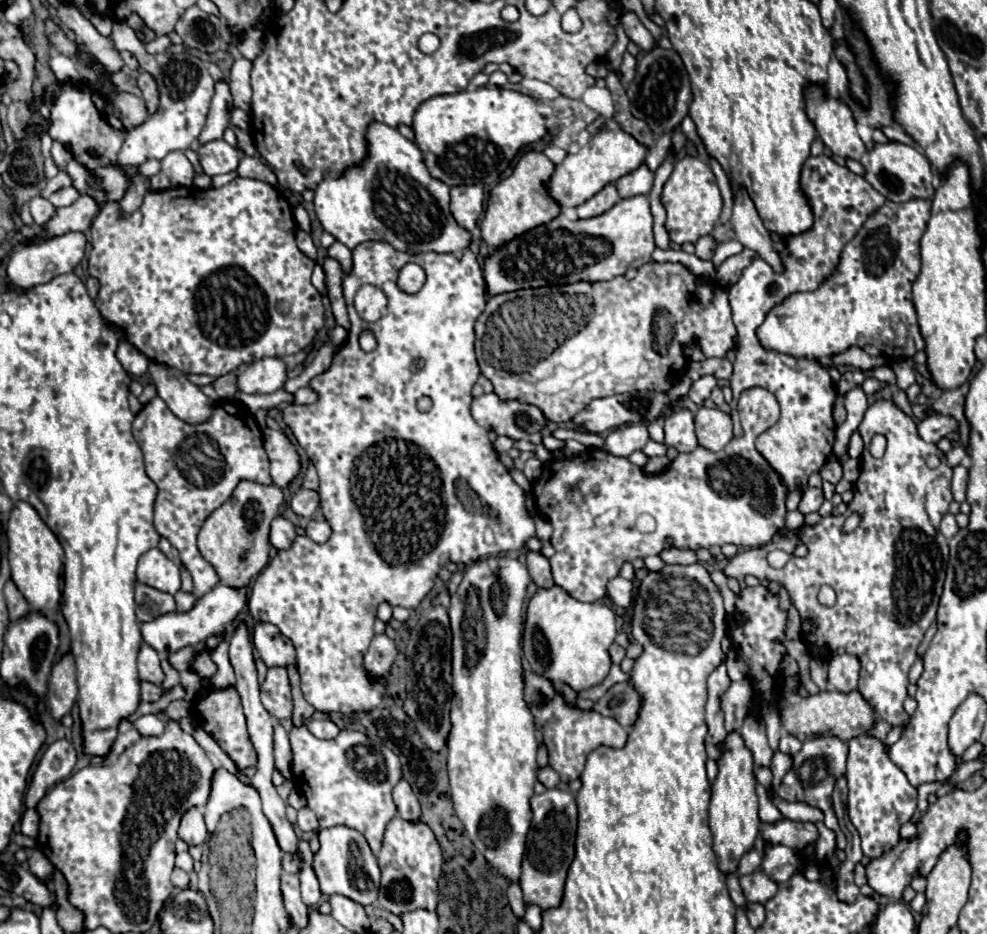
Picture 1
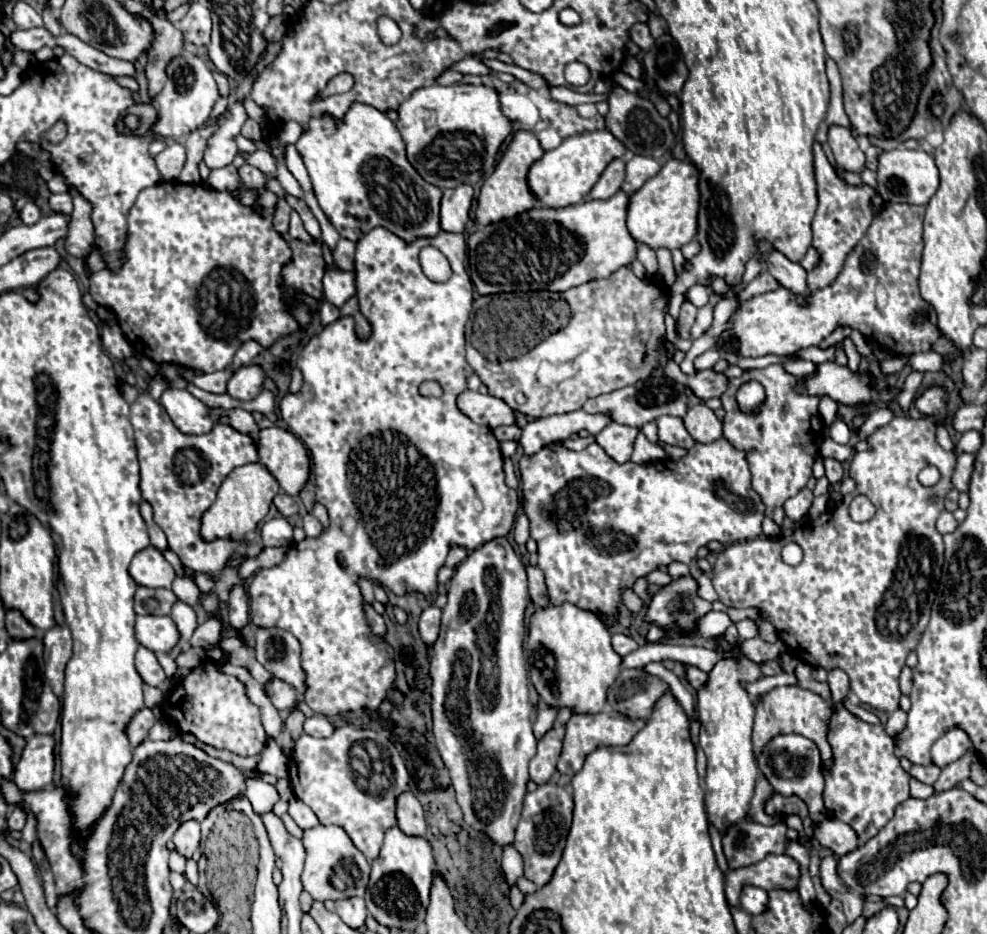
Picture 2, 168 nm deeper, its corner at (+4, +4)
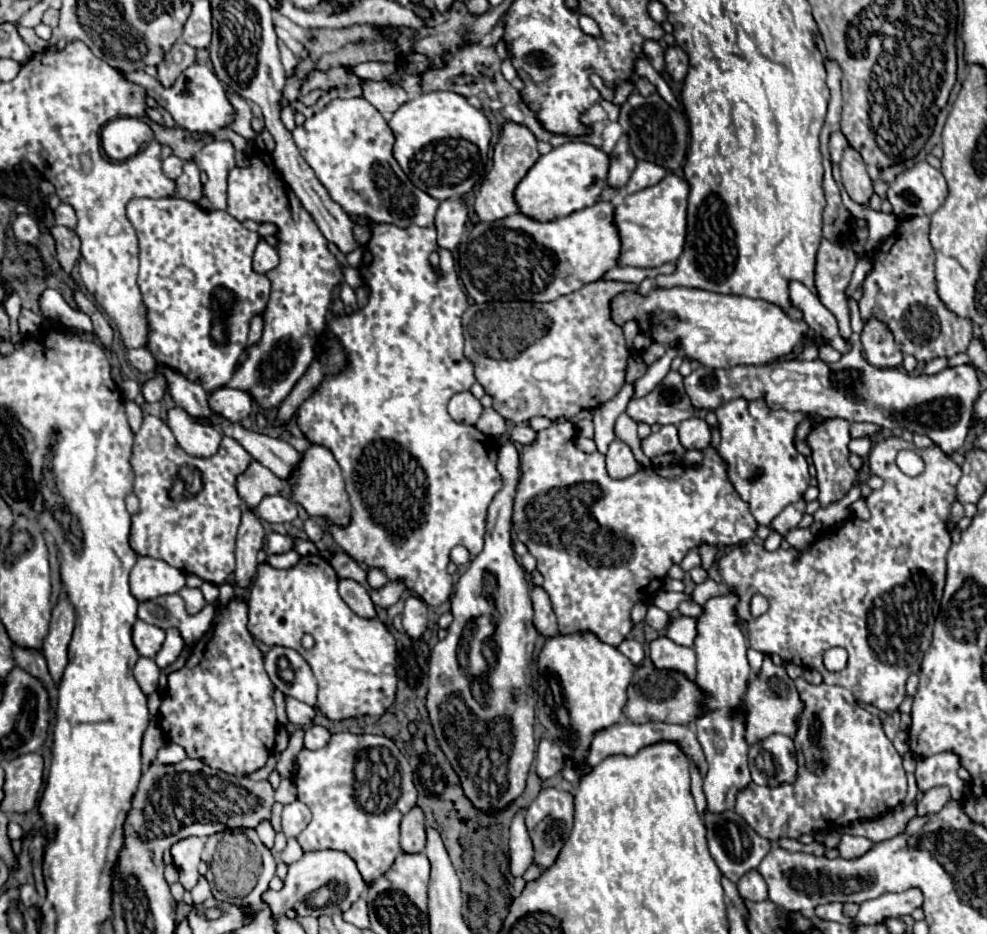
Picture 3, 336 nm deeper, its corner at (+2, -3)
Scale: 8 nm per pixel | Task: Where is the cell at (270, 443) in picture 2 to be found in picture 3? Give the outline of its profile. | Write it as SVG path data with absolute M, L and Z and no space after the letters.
M310 446L310 450L304 452L302 462L296 466L294 474L290 476L288 486L290 486L292 498L296 502L300 502L310 516L326 518L336 526L350 524L352 508L350 508L350 500L348 500L348 492L346 492L344 480L342 480L342 470L340 470L338 462L334 460L334 456L332 456L332 452L328 448Z

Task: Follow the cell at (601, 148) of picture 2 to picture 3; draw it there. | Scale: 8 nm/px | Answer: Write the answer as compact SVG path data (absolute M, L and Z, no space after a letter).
M574 140L552 148L548 154L540 156L538 162L528 170L528 174L518 182L514 190L518 210L538 222L550 222L554 218L568 216L576 210L596 204L604 186L608 184L608 164L610 158L604 150L584 142Z

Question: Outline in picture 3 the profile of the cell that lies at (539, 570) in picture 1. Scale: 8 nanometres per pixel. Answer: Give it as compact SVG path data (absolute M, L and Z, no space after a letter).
M534 588L530 596L532 596L532 602L534 602L534 626L546 638L556 636L558 624L556 624L556 616L554 616L554 610L550 606L548 594L544 592L544 588Z

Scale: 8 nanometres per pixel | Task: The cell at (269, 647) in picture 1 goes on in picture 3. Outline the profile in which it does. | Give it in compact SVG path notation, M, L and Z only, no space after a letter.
M274 646L264 656L266 672L272 684L290 698L296 698L308 706L316 704L316 680L306 660L292 648Z

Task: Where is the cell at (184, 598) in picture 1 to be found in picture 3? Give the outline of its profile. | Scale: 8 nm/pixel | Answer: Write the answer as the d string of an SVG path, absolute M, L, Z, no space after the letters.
M174 628L166 630L166 640L164 640L160 652L154 658L156 664L158 664L158 668L164 668L164 666L172 664L178 658L178 654L180 654L182 648L184 648L184 640L182 640L180 632L174 630Z

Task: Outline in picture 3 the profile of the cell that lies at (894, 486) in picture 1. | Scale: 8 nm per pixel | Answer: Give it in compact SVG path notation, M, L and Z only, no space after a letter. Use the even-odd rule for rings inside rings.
M894 436L872 448L867 464L872 474L884 480L884 486L866 498L870 508L868 520L852 518L834 532L826 532L824 538L804 552L796 552L794 548L766 552L764 546L756 542L738 544L718 560L718 570L724 584L740 596L736 614L744 622L744 630L754 650L768 656L776 654L800 668L814 668L824 676L826 684L844 686L856 700L874 704L878 710L890 714L904 702L906 680L910 674L920 672L922 658L932 642L932 628L946 580L946 552L952 546L948 516L950 506L956 500L956 484L962 472L936 444L922 450L912 442L909 445L908 441ZM908 448L916 451L926 464L924 472L914 478L902 474L896 465L898 452ZM758 592L768 598L770 608L766 614L754 618L750 614L750 598ZM834 646L842 646L848 652L848 664L840 672L828 672L822 664L824 652Z

